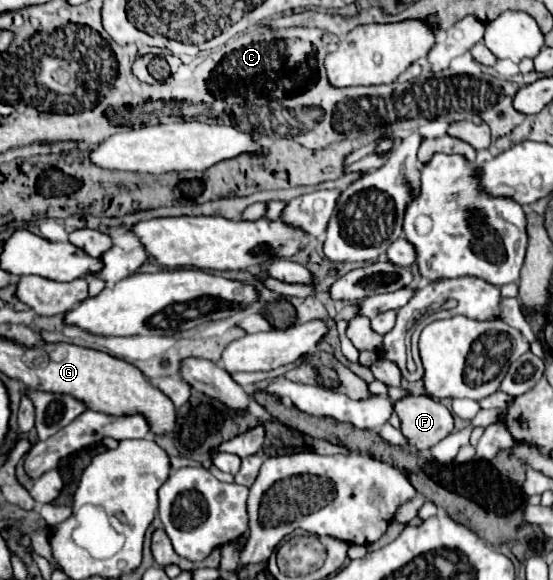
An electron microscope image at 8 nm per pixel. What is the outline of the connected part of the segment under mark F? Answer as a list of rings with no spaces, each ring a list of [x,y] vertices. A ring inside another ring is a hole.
[[[411,395],[397,401],[395,411],[401,419],[403,435],[411,441],[411,445],[415,445],[417,451],[429,449],[453,431],[451,411],[431,397]]]

